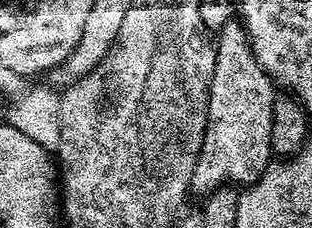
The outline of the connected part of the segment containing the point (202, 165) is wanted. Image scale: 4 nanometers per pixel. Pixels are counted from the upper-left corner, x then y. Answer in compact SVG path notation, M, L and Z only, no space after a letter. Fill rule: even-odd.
M229 19L215 38L216 62L214 75L210 83L210 99L208 100L208 122L204 132L204 142L198 155L198 163L194 163L191 192L193 194L207 195L216 189L228 186L247 187L264 174L273 160L272 144L270 143L270 123L274 103L278 96L277 86L267 71L260 66L248 42L248 33L239 20Z

